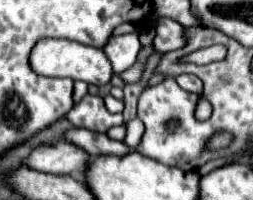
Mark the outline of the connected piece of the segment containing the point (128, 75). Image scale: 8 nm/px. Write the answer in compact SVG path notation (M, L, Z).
M148 45L148 47L142 47L142 49L140 49L138 59L136 59L134 65L120 74L124 83L138 83L138 81L140 81L142 71L144 71L144 67L146 67L146 61L148 61L148 57L150 57L152 53L154 53L154 47L152 47L152 45Z

